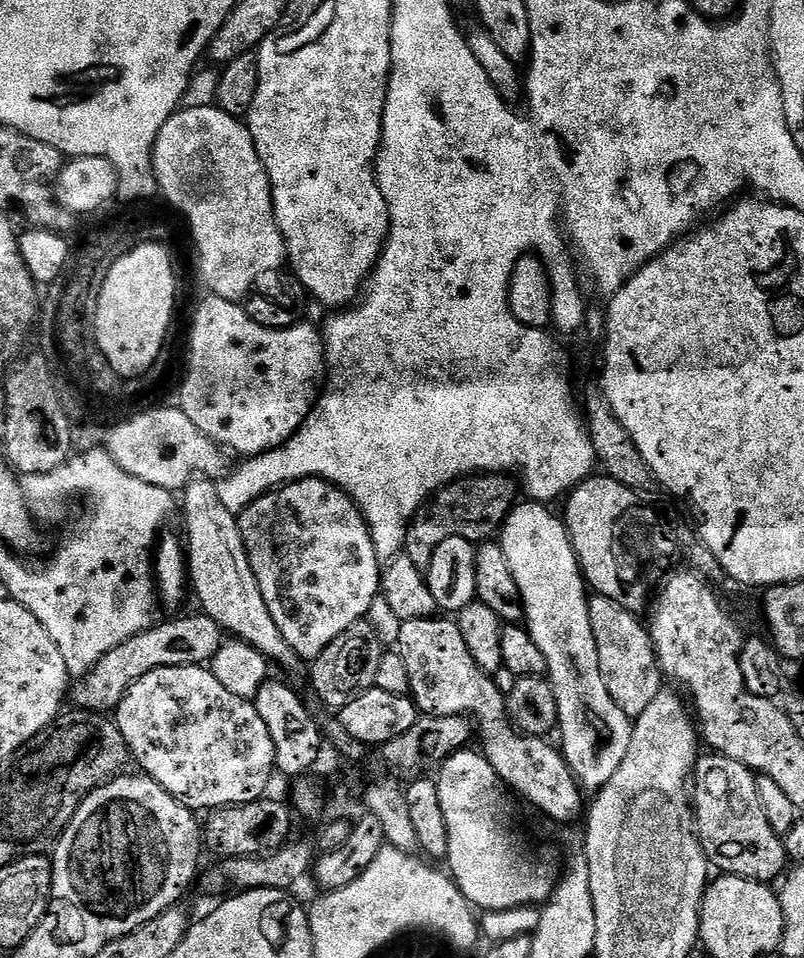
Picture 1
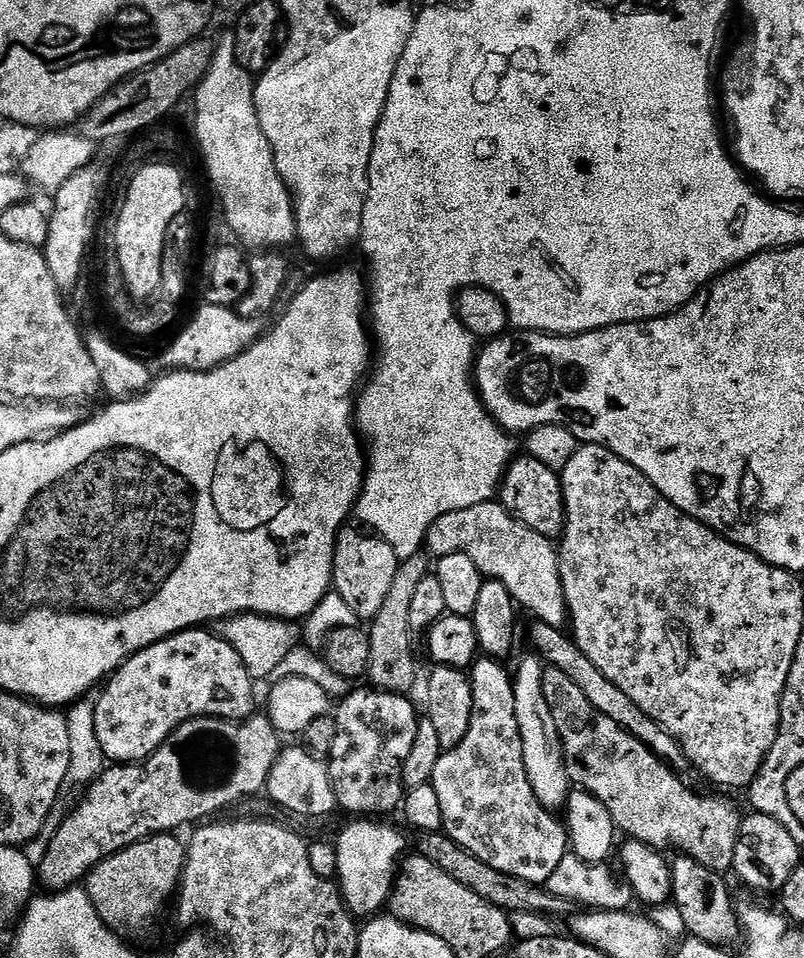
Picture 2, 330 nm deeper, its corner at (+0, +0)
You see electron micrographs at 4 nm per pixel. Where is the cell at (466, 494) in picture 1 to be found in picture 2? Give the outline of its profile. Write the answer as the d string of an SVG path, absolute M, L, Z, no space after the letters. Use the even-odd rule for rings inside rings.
M421 554L401 560L398 574L394 574L394 582L390 585L390 594L386 594L382 610L378 610L367 629L370 638L370 666L366 680L371 687L382 692L408 694L416 684L416 648L412 645L414 629L410 626L410 602L414 599L414 593L418 590L422 578L428 575L430 560L427 555Z

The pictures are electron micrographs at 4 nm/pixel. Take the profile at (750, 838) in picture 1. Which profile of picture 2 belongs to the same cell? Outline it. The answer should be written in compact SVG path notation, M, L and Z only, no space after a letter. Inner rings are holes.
M545 667L542 694L546 694L550 714L554 714L554 726L558 726L558 738L564 751L564 765L569 781L579 791L588 792L594 798L598 798L598 802L602 802L602 806L610 810L610 818L625 837L640 840L657 850L677 848L677 853L694 858L694 862L702 862L702 866L721 874L731 869L734 862L734 846L738 846L742 812L739 812L726 797L703 796L702 793L695 792L675 768L659 760L645 744L638 742L638 738L626 734L626 730L618 726L618 722L594 710L586 694L582 694L582 690L578 690L578 686L574 686L574 682L570 682L570 678L562 674L562 670Z

